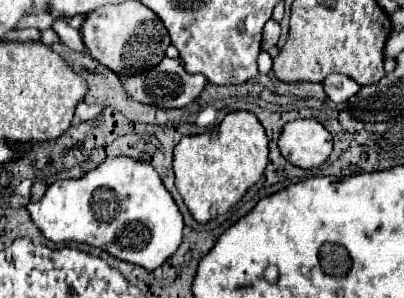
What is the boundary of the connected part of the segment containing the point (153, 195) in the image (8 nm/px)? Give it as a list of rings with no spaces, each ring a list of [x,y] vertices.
[[[109,157],[95,169],[87,171],[81,179],[63,179],[55,181],[47,187],[45,195],[27,205],[27,211],[31,213],[33,223],[39,227],[39,231],[53,243],[87,243],[91,247],[99,247],[107,251],[109,255],[139,265],[147,271],[157,269],[163,265],[181,245],[183,237],[183,217],[171,197],[171,193],[165,189],[161,177],[153,169],[151,163],[137,161],[131,157]]]

